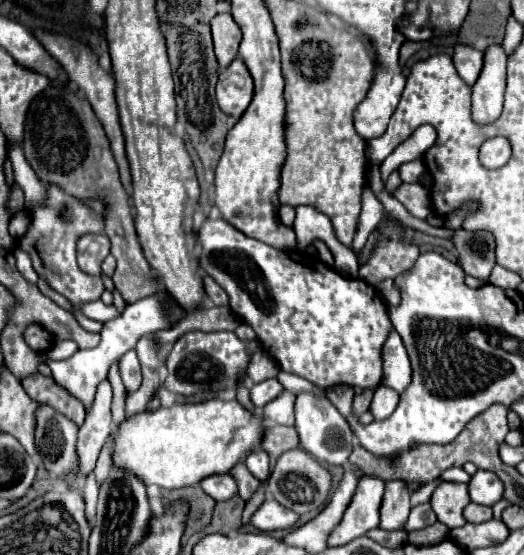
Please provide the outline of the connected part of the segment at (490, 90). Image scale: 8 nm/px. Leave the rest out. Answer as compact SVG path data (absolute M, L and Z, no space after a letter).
M492 46L484 54L484 68L472 86L472 120L492 124L502 112L506 90L506 54L502 46Z

